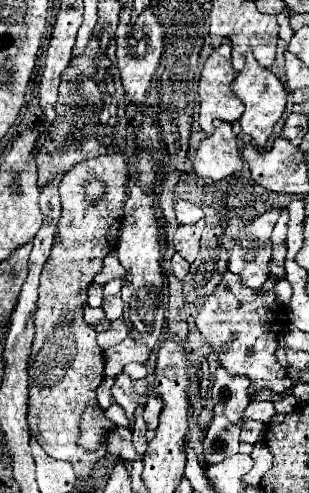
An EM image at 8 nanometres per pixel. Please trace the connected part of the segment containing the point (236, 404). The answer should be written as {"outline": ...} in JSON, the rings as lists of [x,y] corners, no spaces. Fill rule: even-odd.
{"outline":[[[218,366],[210,394],[214,396],[214,414],[224,414],[232,424],[236,424],[250,404],[248,396],[250,378],[246,376],[230,376],[222,366]]]}

